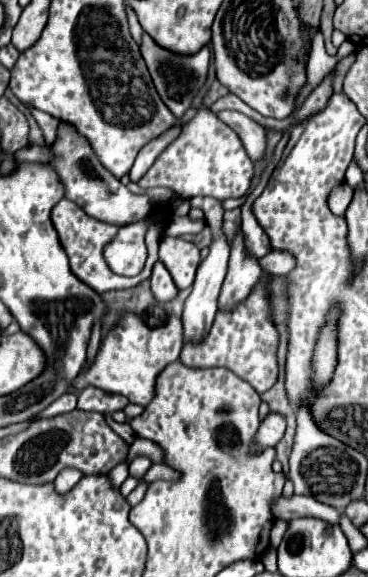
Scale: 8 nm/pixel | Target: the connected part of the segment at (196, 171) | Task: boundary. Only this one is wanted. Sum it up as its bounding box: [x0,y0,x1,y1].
[139,109,253,199]

